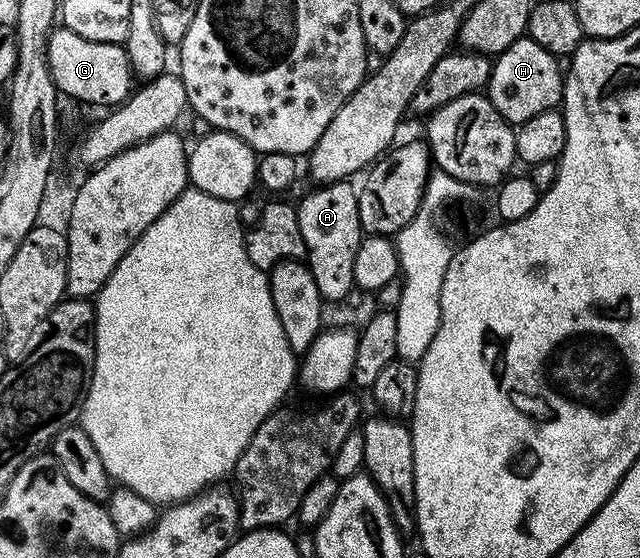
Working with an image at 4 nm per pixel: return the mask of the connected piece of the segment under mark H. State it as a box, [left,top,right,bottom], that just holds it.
[486,38,564,126]

